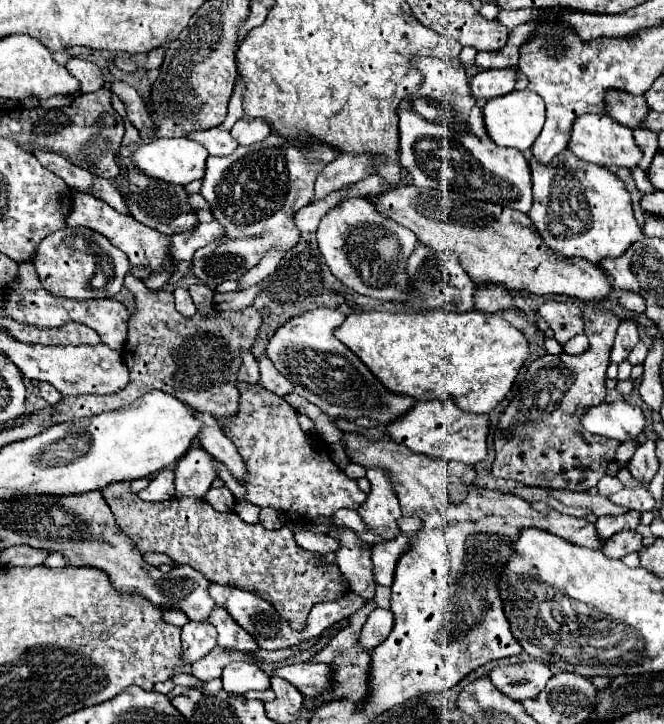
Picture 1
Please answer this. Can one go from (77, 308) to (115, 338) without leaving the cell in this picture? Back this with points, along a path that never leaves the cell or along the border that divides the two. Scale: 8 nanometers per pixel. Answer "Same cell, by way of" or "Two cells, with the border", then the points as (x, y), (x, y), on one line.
Same cell, by way of (103, 326)

